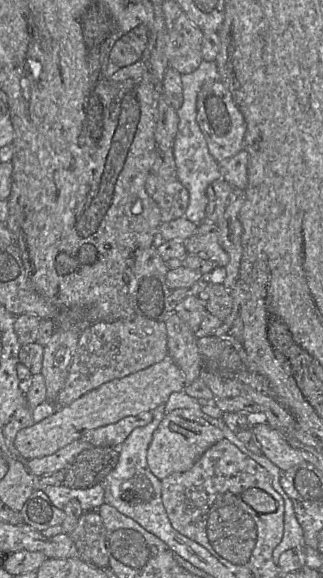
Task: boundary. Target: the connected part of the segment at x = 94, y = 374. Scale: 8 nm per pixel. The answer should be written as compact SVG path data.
M134 315L115 322L97 322L79 335L77 348L56 405L69 405L84 394L112 380L144 370L168 357L167 330L163 322Z

